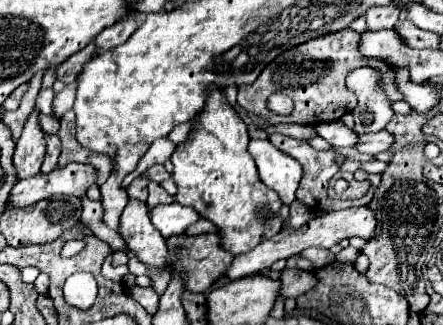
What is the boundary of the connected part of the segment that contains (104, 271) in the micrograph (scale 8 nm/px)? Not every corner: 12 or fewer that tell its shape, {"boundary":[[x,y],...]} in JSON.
{"boundary":[[113,249],[101,265],[101,275],[113,281],[123,281],[129,269],[127,265],[115,267],[111,263]]}

